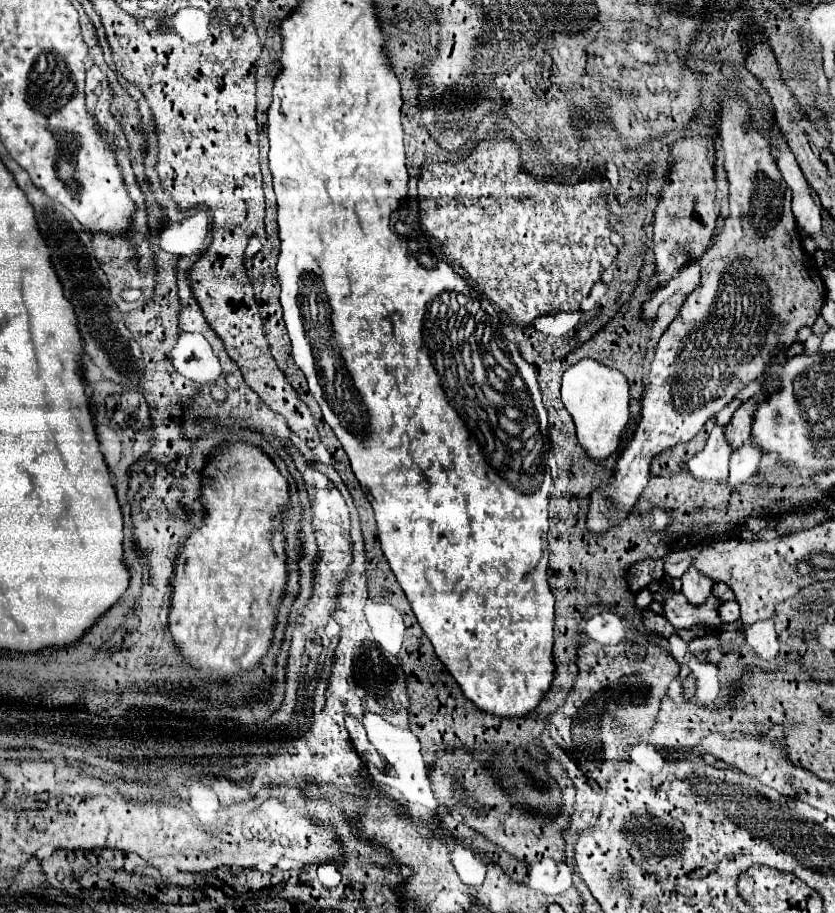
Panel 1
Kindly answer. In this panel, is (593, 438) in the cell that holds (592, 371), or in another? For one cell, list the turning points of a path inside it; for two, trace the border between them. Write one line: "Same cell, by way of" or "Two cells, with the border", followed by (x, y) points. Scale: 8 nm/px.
Same cell, by way of (589, 405)

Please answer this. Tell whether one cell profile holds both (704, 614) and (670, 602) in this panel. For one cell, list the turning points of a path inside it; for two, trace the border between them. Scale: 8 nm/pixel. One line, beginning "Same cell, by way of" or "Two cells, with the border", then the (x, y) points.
Same cell, by way of (687, 611)

